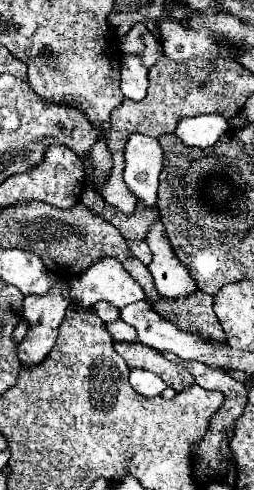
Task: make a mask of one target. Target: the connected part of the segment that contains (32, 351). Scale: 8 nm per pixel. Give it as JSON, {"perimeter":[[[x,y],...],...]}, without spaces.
{"perimeter":[[[61,281],[61,287],[49,291],[49,295],[25,297],[23,317],[29,323],[29,333],[17,345],[17,355],[23,361],[23,367],[39,365],[41,359],[45,359],[45,355],[51,351],[69,303],[71,297],[65,281]]]}

